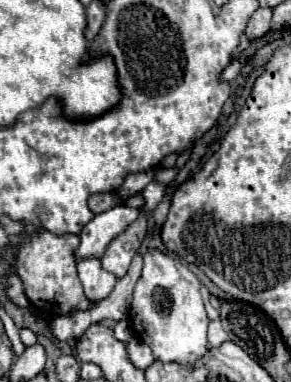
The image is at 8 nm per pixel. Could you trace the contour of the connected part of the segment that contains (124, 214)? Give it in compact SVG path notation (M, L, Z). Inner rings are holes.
M116 205L100 215L94 215L94 219L80 231L76 257L102 257L106 243L110 243L114 235L120 235L132 221L136 221L138 213L140 211L136 207Z

